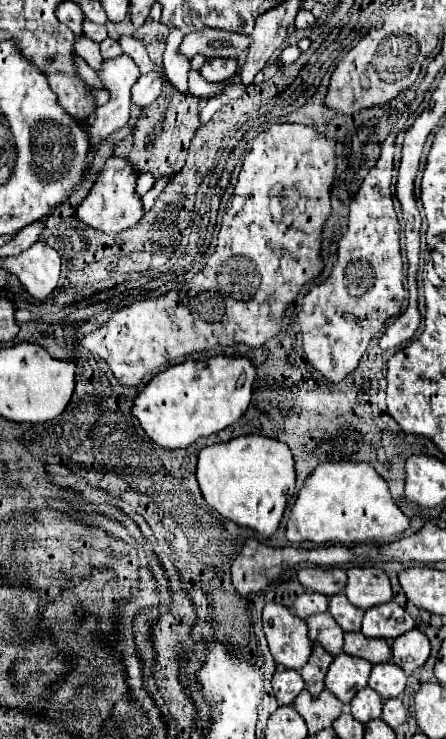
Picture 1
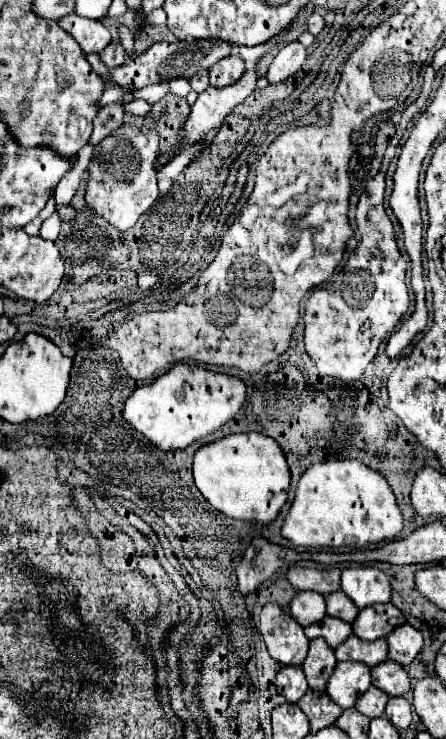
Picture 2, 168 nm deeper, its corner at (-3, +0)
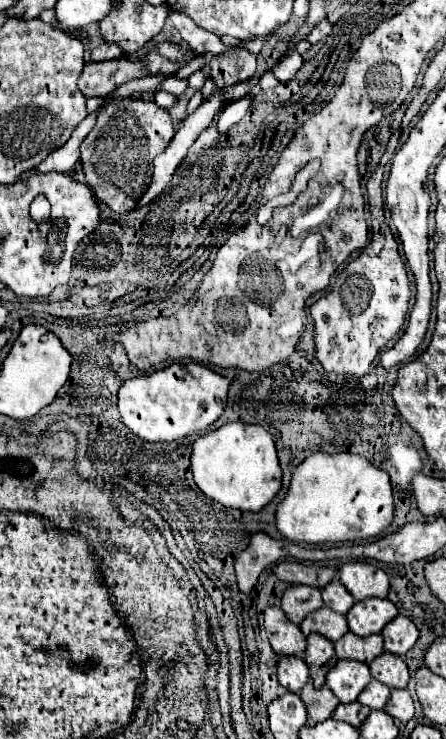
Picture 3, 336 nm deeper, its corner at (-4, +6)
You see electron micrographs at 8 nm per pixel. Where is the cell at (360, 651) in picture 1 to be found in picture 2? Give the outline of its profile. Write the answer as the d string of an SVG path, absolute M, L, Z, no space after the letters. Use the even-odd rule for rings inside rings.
M352 634L334 652L336 660L356 660L368 666L376 666L388 658L388 642L386 640L366 642Z

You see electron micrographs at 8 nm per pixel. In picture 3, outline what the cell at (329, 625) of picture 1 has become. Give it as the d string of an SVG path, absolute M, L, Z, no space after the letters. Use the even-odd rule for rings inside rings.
M327 606L309 612L307 618L299 624L299 628L301 628L301 632L305 636L317 632L317 634L333 640L333 642L339 640L349 630L345 616L335 612L335 610L331 610L331 608L327 608Z

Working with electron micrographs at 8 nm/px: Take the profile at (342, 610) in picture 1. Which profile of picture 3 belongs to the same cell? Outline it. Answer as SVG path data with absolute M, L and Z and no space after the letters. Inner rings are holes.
M333 578L331 584L327 584L321 590L321 594L325 598L325 606L339 614L345 614L355 604L355 598L347 592L347 588L343 588L343 584L337 578Z

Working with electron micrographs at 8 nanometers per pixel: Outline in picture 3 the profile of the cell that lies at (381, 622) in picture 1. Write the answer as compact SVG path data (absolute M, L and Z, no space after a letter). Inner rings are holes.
M361 600L355 602L353 608L347 612L347 626L357 636L371 636L379 634L383 626L397 616L395 604L389 600Z

